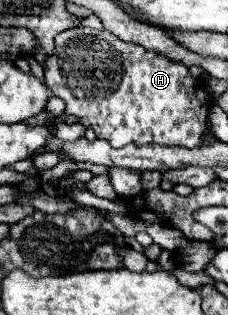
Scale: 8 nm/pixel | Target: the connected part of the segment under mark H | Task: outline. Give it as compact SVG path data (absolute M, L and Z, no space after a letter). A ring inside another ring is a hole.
M75 27L59 33L55 37L55 51L45 59L45 85L53 95L65 101L63 119L69 115L85 117L97 139L109 141L111 147L123 145L181 145L197 147L201 145L203 135L207 133L207 115L211 109L211 95L201 79L195 79L189 73L189 67L183 63L171 61L169 57L149 51L135 43L119 41L119 37L107 31L95 31L89 27Z

